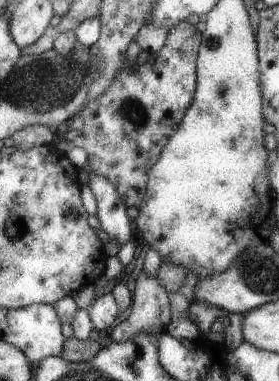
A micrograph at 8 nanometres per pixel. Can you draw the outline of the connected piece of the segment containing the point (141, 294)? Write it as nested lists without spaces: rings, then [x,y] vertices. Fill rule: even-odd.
[[[141,270],[137,279],[132,294],[131,311],[127,319],[117,323],[109,334],[113,342],[122,342],[132,340],[132,337],[137,332],[149,332],[157,334],[165,332],[165,327],[169,323],[169,299],[167,298],[166,289],[156,280],[155,276],[147,275]]]

